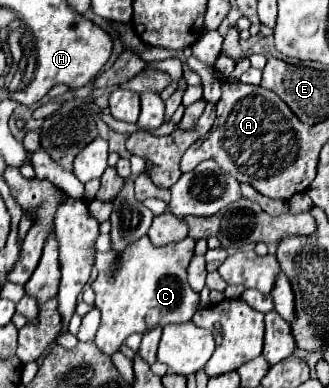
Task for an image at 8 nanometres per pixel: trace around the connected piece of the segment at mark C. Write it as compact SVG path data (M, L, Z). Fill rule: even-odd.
M144 235L136 243L130 243L120 255L116 255L116 251L96 253L94 265L98 269L98 277L92 283L92 289L96 291L94 305L102 311L100 329L96 333L96 345L102 353L114 355L116 351L120 351L124 339L132 333L148 333L156 327L166 327L170 323L186 323L192 319L192 315L200 307L200 295L192 291L192 287L188 287L188 279L186 279L188 263L194 257L194 243L196 243L194 239L186 237L168 247L154 247L150 239Z

